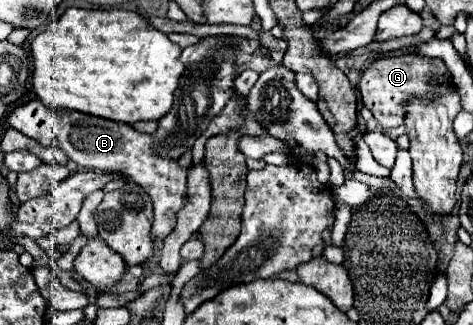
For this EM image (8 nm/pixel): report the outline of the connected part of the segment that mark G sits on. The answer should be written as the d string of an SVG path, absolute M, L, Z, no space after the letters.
M392 55L392 57L380 57L374 59L360 77L358 89L362 95L362 103L372 111L374 119L384 127L400 127L404 123L404 101L412 95L418 97L430 97L432 91L428 89L428 81L432 75L448 75L448 69L442 61L430 59L430 57L416 57L416 55Z

